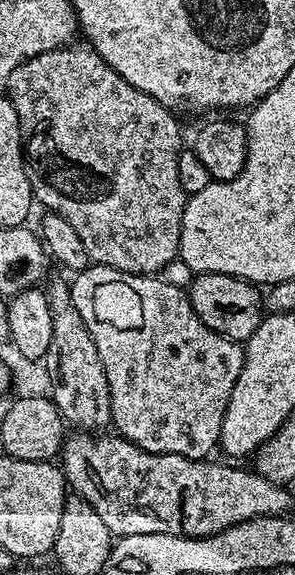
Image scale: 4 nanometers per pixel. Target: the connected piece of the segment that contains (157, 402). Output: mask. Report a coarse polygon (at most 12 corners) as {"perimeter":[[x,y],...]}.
{"perimeter":[[154,274],[69,281],[117,435],[205,460],[244,348]]}

